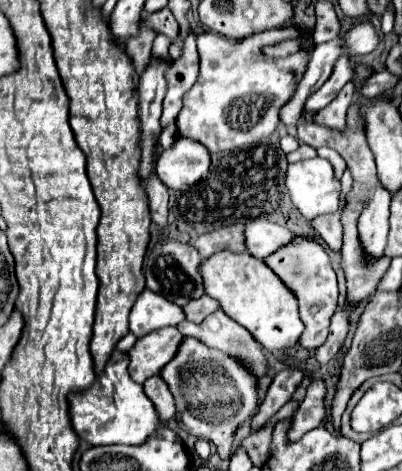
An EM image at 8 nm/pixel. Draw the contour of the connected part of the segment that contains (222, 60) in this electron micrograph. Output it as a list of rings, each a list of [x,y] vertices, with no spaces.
[[[292,24],[286,28],[280,28],[284,34],[290,34],[292,38],[300,40],[300,50],[294,56],[288,58],[268,58],[260,52],[264,46],[264,38],[274,34],[274,30],[264,30],[260,34],[252,34],[244,40],[228,40],[220,34],[202,32],[196,36],[198,42],[198,54],[200,54],[200,74],[194,86],[184,94],[184,106],[182,112],[176,118],[178,134],[192,138],[208,148],[208,152],[220,152],[220,150],[232,150],[244,144],[254,144],[264,138],[268,138],[280,124],[280,108],[292,100],[292,92],[296,90],[296,84],[300,82],[300,76],[304,76],[304,68],[308,68],[308,54],[314,48],[312,32],[300,24]]]

